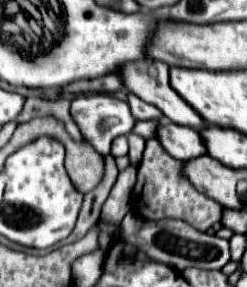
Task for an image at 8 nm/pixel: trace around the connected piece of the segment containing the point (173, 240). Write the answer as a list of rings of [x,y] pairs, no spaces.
[[[127,213],[121,223],[121,239],[133,243],[137,249],[145,251],[151,259],[161,263],[169,263],[173,269],[183,271],[185,267],[201,267],[201,269],[221,269],[229,263],[229,241],[219,239],[211,233],[201,233],[185,221],[179,219],[161,219],[161,221],[145,221],[133,213]]]

